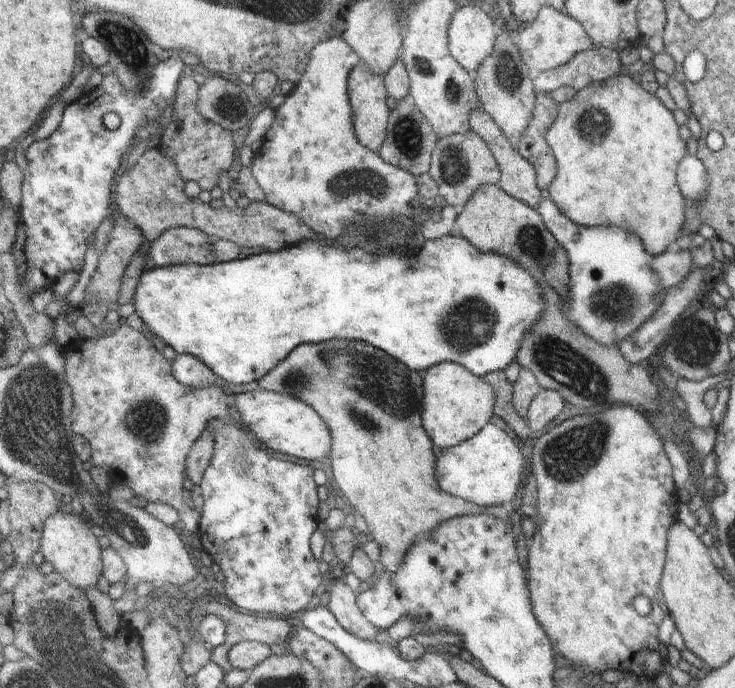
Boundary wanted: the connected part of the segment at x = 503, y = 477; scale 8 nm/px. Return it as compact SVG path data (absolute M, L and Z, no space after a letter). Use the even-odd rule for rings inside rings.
M488 424L467 442L442 450L437 455L436 464L440 489L480 507L496 507L506 506L506 502L516 496L522 484L526 458L518 444L504 430L494 424Z

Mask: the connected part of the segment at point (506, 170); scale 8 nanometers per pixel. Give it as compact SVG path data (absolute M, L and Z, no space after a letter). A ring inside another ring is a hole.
M482 109L473 111L470 117L470 124L471 131L478 133L483 138L496 162L498 162L499 169L502 170L502 179L499 181L498 187L509 196L515 197L517 200L523 201L526 205L530 205L537 210L537 205L545 197L545 193L538 189L534 168L517 152L515 146L510 143L504 132L498 128L485 111Z

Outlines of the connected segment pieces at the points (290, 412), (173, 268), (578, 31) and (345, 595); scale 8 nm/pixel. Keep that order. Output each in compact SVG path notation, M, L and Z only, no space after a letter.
M258 389L232 398L232 408L237 419L263 444L278 454L301 462L320 465L331 455L330 430L322 417L302 400L277 391Z
M445 235L444 237L429 241L424 244L424 251L416 256L372 256L366 254L362 248L342 250L338 256L324 254L322 246L318 242L303 241L290 247L282 248L277 252L266 252L257 256L250 256L244 260L232 260L226 263L211 263L210 265L196 265L187 263L182 265L169 265L166 267L149 267L145 270L137 294L134 300L137 312L143 321L150 326L152 334L171 347L176 354L189 353L197 357L212 373L220 380L238 384L248 384L260 381L268 372L272 371L279 363L283 362L300 342L306 344L318 344L326 340L360 340L366 344L372 344L374 348L380 348L388 352L390 356L396 356L396 360L404 360L415 372L426 372L428 368L435 367L441 363L455 363L463 365L475 376L489 375L495 371L504 371L511 361L516 358L520 344L528 330L535 327L536 323L542 322L544 312L547 310L546 282L540 275L522 269L514 261L507 257L499 256L498 253L482 253L466 241L462 236Z
M544 7L536 20L522 26L515 46L522 53L523 61L532 74L549 74L554 69L565 66L577 53L591 50L594 42L586 30L564 11Z
M332 577L329 580L324 592L324 601L344 630L362 639L375 640L380 631L366 620L357 606L357 594L341 579Z

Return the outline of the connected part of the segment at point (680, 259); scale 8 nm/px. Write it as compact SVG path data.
M687 251L664 252L654 256L651 268L660 276L666 291L679 286L691 270L691 257Z

